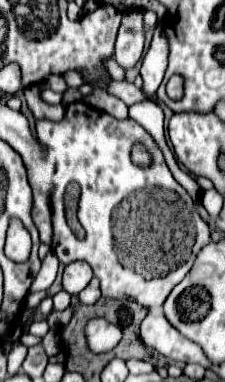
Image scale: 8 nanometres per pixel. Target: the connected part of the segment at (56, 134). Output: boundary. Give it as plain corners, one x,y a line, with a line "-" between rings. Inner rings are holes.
83,100
67,104
65,116
59,122
51,120
37,120
35,122
35,132
37,132
37,142
51,154
55,160
55,186
51,192
51,212
59,218
61,214
61,200
55,200
55,194
63,194
65,186
69,182
81,184
79,197
79,212
77,216
81,226
85,230
85,238
79,240
69,226
63,224
63,218
57,220
61,222
53,226
53,238
51,238
51,248
59,262
71,264
75,260
85,260
91,264
95,276
101,280
101,292
105,298
131,298
133,302
145,306
145,308
155,308
163,306
165,298
173,290
175,284
179,284
191,270
197,252
209,242
209,226
205,220
199,216
197,208
191,202
191,196
185,192
181,184
173,178
161,148
155,144
153,136
135,120
125,118
117,120
107,112
99,112
91,106
87,106
-
135,142
145,144
151,154
153,154
153,166
151,168
137,168
131,164
129,152

